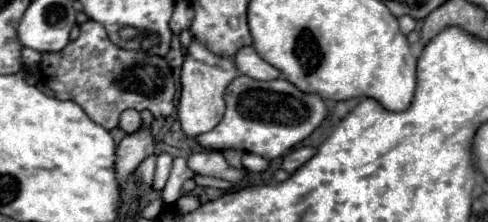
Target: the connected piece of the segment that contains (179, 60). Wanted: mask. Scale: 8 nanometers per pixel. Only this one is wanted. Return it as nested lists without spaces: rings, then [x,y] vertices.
[[[173,35],[170,47],[170,53],[166,55],[166,61],[170,63],[170,67],[180,67],[184,63],[184,55],[182,55],[182,49],[180,49],[180,41],[178,37]]]

